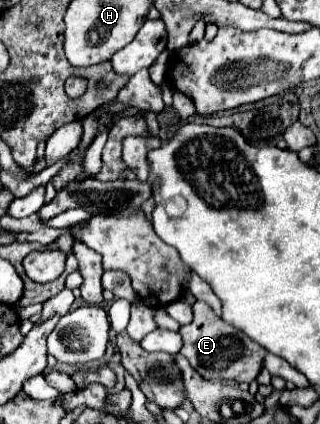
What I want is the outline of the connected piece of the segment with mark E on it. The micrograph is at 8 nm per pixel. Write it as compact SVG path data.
M197 301L193 305L193 313L193 321L179 329L183 337L183 347L179 353L183 353L205 379L231 379L237 383L251 383L261 371L267 351L257 347L257 343L253 343L253 339L249 339L241 329L219 319L207 303Z

